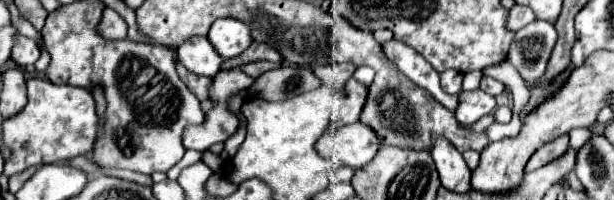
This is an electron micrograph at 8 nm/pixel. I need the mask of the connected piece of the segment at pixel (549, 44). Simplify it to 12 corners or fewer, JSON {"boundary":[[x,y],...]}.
{"boundary":[[537,19],[515,33],[507,59],[527,83],[545,73],[555,27]]}

